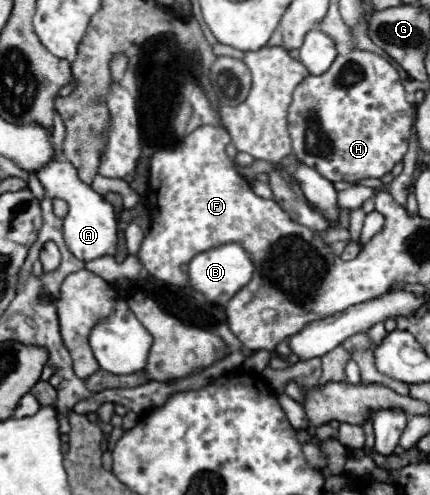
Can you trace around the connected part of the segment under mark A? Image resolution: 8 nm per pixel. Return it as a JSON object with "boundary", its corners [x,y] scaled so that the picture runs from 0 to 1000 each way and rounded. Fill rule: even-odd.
{"boundary":[[[151,323],[109,331],[86,347],[86,356],[119,400],[147,400],[160,412],[160,428],[147,440],[147,481],[160,509],[193,529],[212,529],[249,513],[263,517],[272,501],[272,444],[263,436],[258,408],[244,396],[226,392],[212,376],[188,372],[174,339]],[[240,416],[244,416],[244,428],[240,428]]]}

